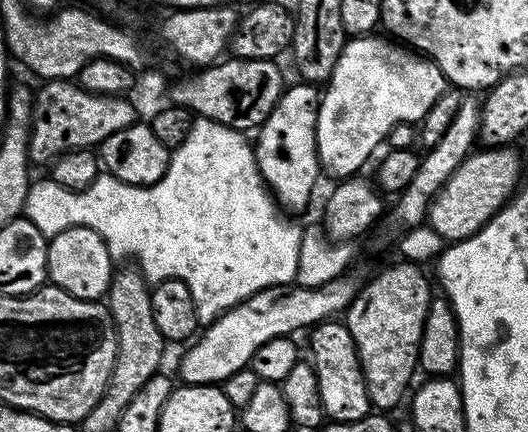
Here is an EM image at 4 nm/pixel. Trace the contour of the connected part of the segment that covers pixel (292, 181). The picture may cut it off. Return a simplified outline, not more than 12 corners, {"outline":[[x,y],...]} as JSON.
{"outline":[[320,92],[307,112],[282,102],[258,167],[287,213],[305,210],[320,176]]}

